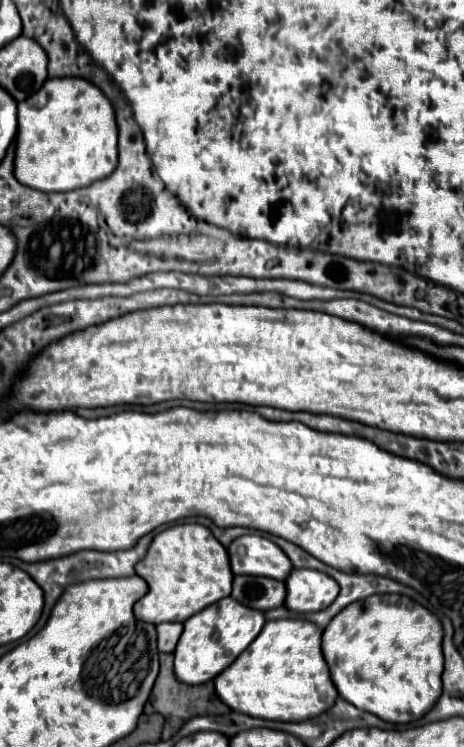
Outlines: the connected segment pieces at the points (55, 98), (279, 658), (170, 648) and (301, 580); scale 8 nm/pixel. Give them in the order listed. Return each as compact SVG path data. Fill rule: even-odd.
M48 78L44 86L18 102L18 136L16 136L16 158L14 174L20 184L44 190L44 192L68 192L90 186L96 180L106 178L118 162L118 128L114 108L110 100L84 78Z
M270 620L260 632L260 640L232 668L216 676L216 694L234 712L254 718L300 722L320 716L338 698L320 650L320 638L322 630L308 620Z
M172 622L172 624L158 624L158 650L160 652L174 652L180 634L182 634L182 624Z
M292 570L284 580L286 602L284 606L292 612L320 612L328 608L338 596L338 584L334 578L318 570Z

